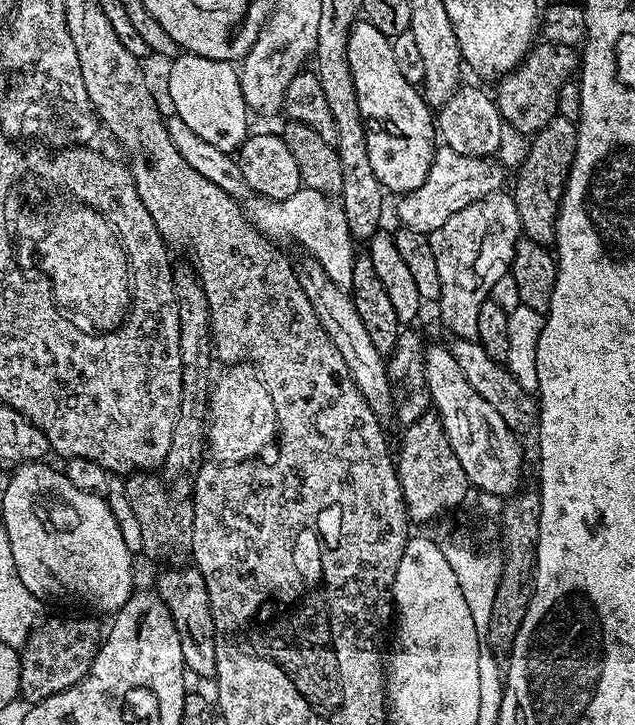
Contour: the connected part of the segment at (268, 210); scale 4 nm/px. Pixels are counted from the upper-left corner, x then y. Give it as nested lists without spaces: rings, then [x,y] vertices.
[[[302,186],[294,194],[290,194],[290,198],[249,198],[243,201],[242,207],[248,220],[261,234],[267,237],[289,236],[290,239],[297,240],[338,287],[347,289],[351,285],[358,252],[357,249],[352,249],[354,241],[344,217],[344,209],[331,195]]]

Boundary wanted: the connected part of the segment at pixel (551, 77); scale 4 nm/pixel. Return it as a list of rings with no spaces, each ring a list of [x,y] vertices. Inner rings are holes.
[[[540,42],[524,57],[514,70],[499,77],[500,84],[494,91],[494,99],[500,119],[509,129],[521,132],[525,138],[536,135],[542,126],[549,124],[558,114],[558,94],[568,80],[573,79],[578,68],[578,52],[570,45]]]

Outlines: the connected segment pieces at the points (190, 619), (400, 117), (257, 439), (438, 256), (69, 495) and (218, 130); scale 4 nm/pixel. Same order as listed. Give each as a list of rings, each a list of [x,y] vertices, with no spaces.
[[[195,566],[168,568],[154,584],[155,591],[164,599],[170,618],[174,618],[174,630],[178,630],[178,642],[182,642],[182,658],[185,669],[196,676],[216,675],[216,631],[214,618],[210,614],[210,600],[206,594],[206,582]]]
[[[357,22],[348,31],[348,65],[366,130],[370,166],[374,166],[381,188],[395,194],[417,190],[426,181],[432,156],[438,147],[433,109],[421,89],[404,79],[394,59],[392,40],[373,24]]]
[[[251,363],[236,364],[215,377],[208,397],[206,444],[217,461],[243,464],[251,461],[277,435],[276,411],[270,394]]]
[[[504,190],[491,192],[480,201],[474,201],[472,205],[458,211],[438,230],[432,232],[430,239],[434,250],[434,262],[438,262],[440,279],[438,307],[440,307],[440,316],[444,319],[445,326],[453,332],[451,334],[453,337],[461,340],[477,339],[478,310],[481,309],[484,300],[491,297],[494,282],[498,282],[498,278],[509,275],[514,258],[514,246],[521,236],[518,210],[514,206],[511,195]]]
[[[28,461],[17,465],[9,475],[11,478],[2,494],[2,528],[9,538],[18,576],[29,592],[40,600],[68,596],[87,602],[98,612],[115,614],[134,591],[133,553],[127,550],[122,532],[105,499],[79,490],[61,469],[47,464]]]
[[[180,54],[168,68],[168,100],[172,103],[175,119],[186,122],[202,142],[218,146],[218,150],[232,154],[244,145],[250,135],[250,109],[242,98],[240,73],[235,63],[214,58]]]

